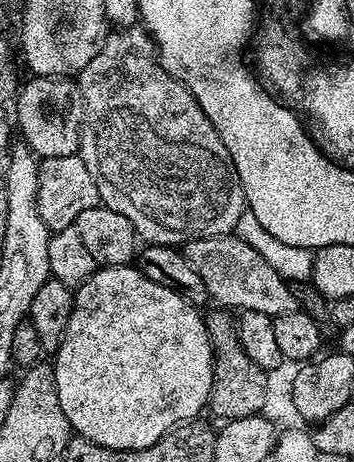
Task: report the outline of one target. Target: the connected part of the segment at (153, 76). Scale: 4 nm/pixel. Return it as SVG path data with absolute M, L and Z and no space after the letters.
M137 24L114 29L106 37L105 43L101 45L101 50L95 56L95 60L91 60L91 64L87 64L87 68L83 68L76 75L75 90L79 95L79 113L81 116L79 153L83 164L87 164L87 172L91 172L91 180L95 180L97 197L104 206L119 212L119 216L127 216L127 220L131 220L131 224L137 230L138 235L146 243L180 247L192 238L210 238L211 236L231 234L236 231L239 216L247 207L237 169L227 152L227 144L223 144L219 132L215 132L211 120L207 120L203 108L199 108L193 93L165 71L165 67L159 61L157 44L149 37L148 30Z

